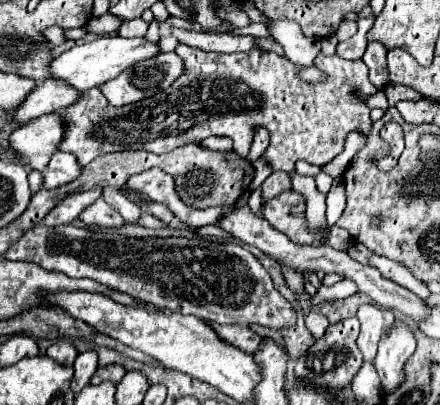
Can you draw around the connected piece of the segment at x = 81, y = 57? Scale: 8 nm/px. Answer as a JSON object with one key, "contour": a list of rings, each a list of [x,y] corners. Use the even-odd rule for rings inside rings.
{"contour":[[[106,34],[106,36],[98,36],[92,42],[84,42],[84,44],[78,44],[74,48],[62,52],[58,58],[52,60],[50,72],[54,78],[62,78],[68,84],[72,84],[74,88],[78,88],[80,92],[86,92],[94,86],[102,86],[104,82],[116,78],[120,72],[124,72],[124,68],[132,68],[132,64],[148,60],[156,54],[160,54],[158,42],[144,40],[144,36],[124,38],[118,34],[112,34],[112,36]]]}

